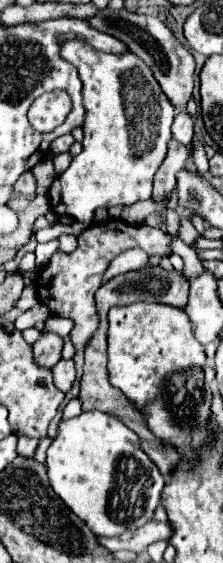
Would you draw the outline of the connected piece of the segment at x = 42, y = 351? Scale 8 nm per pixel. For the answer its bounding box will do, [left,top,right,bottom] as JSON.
[32,333,62,369]

